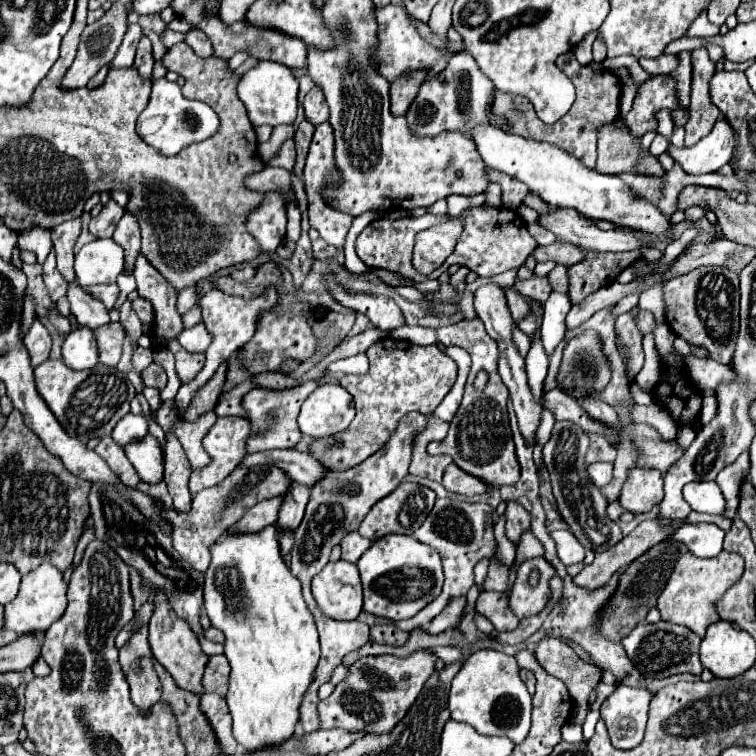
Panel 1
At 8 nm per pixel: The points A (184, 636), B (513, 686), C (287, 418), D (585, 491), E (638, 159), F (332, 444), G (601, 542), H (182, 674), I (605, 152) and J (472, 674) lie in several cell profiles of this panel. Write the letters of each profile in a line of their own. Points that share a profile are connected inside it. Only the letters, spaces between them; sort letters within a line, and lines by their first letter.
A H
B J
C
D G
E I
F

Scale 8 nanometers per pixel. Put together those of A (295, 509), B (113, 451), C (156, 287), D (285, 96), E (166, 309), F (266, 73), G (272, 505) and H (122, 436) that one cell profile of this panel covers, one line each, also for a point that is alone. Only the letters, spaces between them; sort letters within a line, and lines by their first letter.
A
B
C E
D F
G
H

